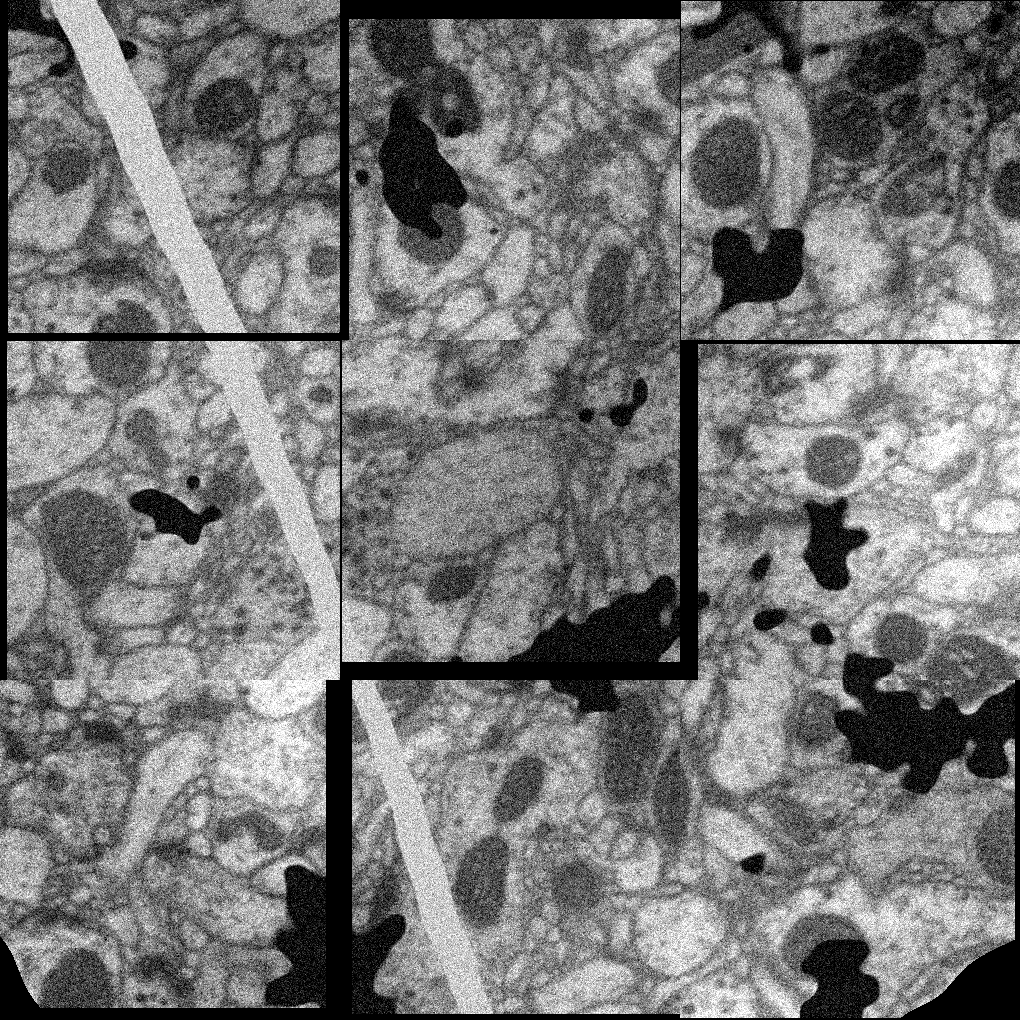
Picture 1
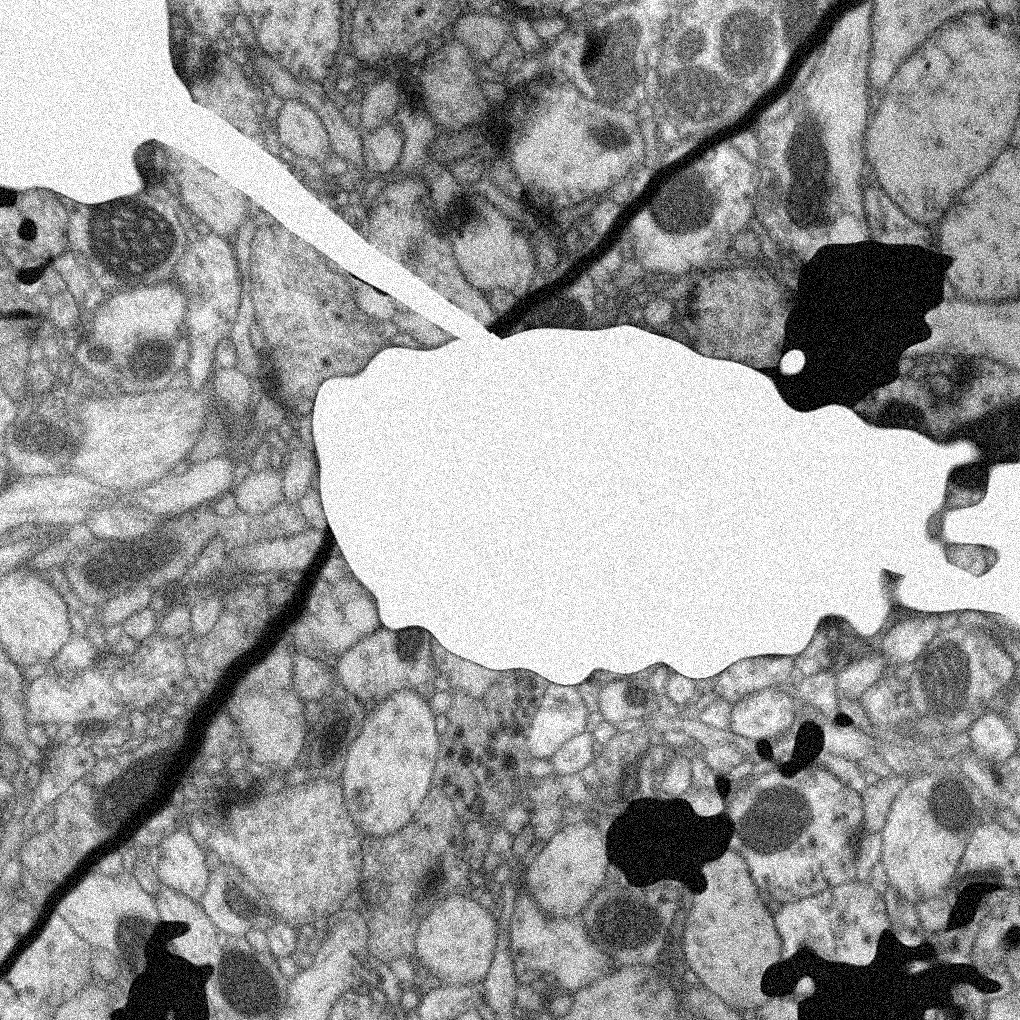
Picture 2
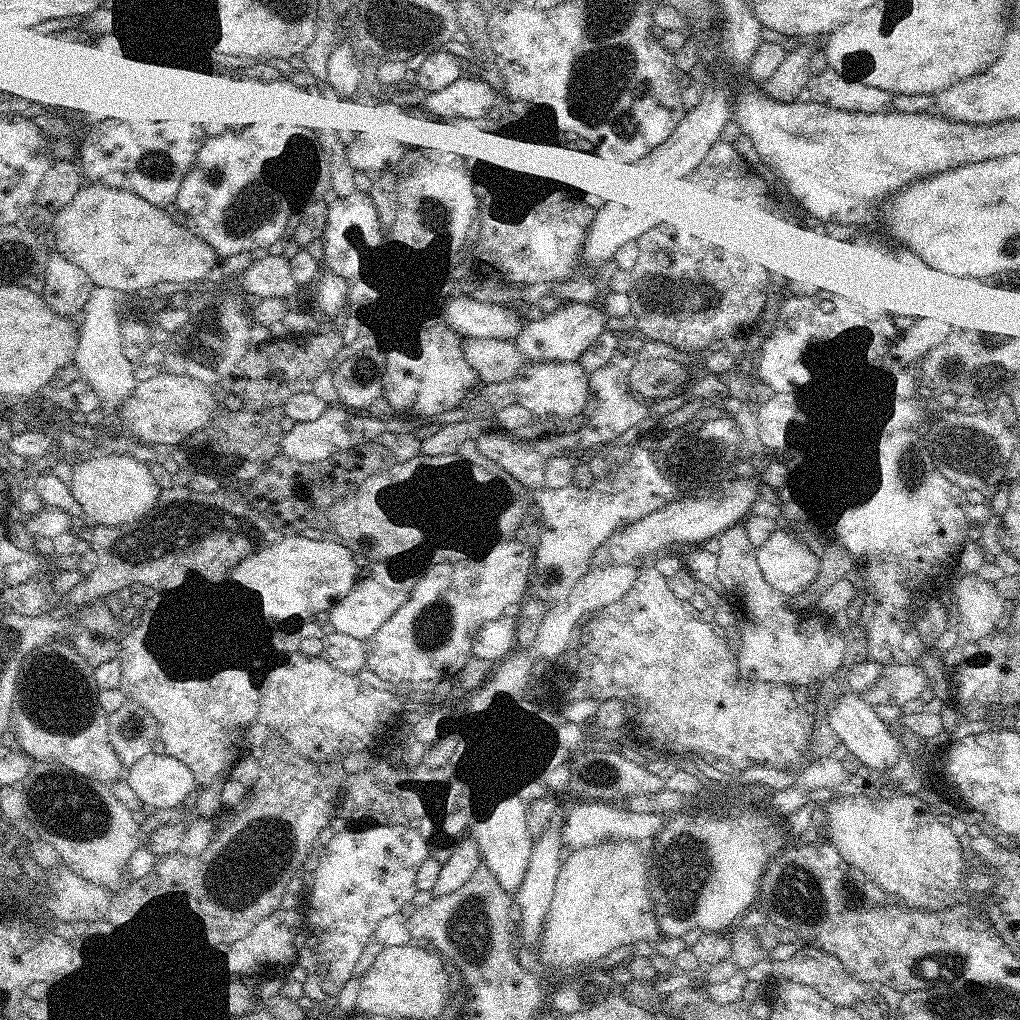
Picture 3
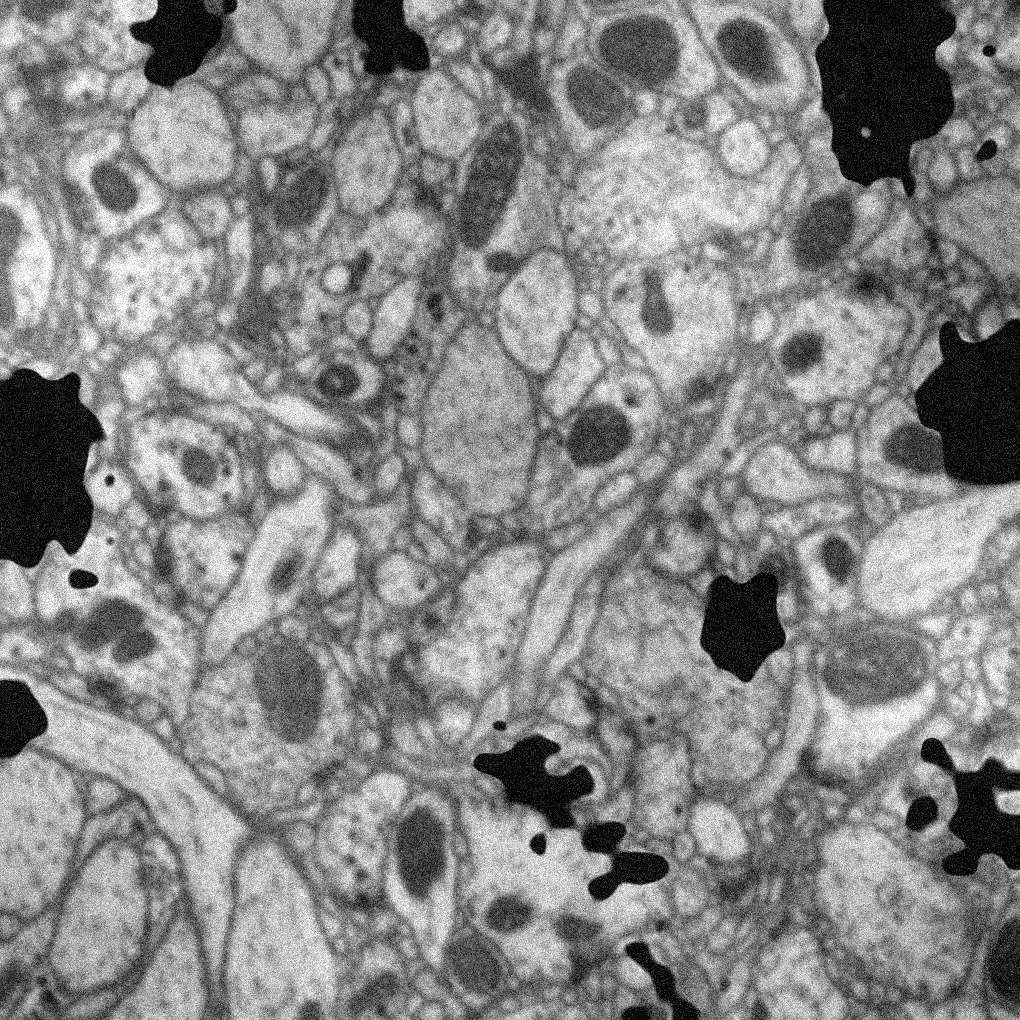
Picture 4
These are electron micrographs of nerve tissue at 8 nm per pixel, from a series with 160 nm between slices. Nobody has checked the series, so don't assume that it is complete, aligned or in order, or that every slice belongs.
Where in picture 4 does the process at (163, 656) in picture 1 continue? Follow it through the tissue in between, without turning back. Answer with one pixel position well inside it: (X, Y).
(447, 120)

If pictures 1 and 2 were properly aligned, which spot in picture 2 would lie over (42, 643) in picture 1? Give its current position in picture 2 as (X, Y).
(540, 1009)

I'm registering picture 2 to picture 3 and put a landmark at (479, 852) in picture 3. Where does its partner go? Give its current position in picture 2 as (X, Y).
(163, 564)

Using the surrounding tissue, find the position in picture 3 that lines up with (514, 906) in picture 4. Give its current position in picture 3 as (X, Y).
(902, 499)

